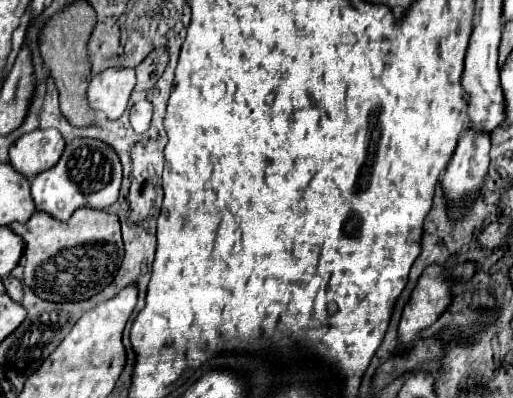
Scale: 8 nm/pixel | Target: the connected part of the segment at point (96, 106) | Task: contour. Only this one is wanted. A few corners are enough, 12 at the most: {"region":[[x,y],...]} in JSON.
{"region":[[134,69],[92,77],[88,103],[118,119],[136,85]]}

